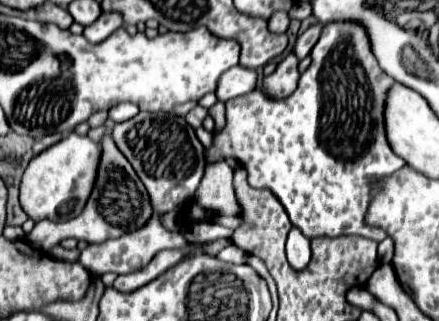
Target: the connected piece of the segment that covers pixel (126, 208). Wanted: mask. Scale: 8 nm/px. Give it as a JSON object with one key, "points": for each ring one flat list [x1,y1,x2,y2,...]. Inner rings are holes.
{"points":[[110,135,102,137,100,147,102,147,102,153,100,153,100,163,98,163,98,173,96,173,96,181,94,181,94,187,92,187,92,193,88,197,84,211,78,217,68,219,68,221,48,221,48,219,38,221,34,229,24,237,24,241,30,247,46,253,50,247,58,245,62,239,68,239,68,237,84,239,88,243,102,243,106,239,120,237,128,231,134,231,136,227,142,227,150,219,152,215,150,197,146,193,146,187,134,173,132,165,128,163,128,159,118,151]]}

